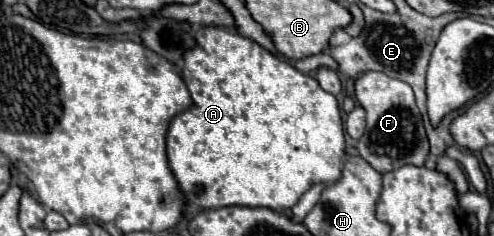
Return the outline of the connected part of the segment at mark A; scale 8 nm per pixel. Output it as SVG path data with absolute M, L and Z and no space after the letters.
M203 26L197 30L195 38L197 38L197 46L193 46L193 50L189 50L189 54L185 54L185 58L183 58L183 62L185 62L183 80L191 92L193 104L185 112L181 112L179 116L173 118L169 132L167 132L169 166L171 166L171 172L173 172L179 188L185 192L187 202L193 206L201 206L203 210L223 208L223 206L265 206L265 208L273 208L273 210L285 210L285 208L291 208L301 198L301 194L311 188L311 184L337 182L341 176L339 166L341 166L341 156L345 150L345 138L343 138L341 114L339 114L335 96L321 90L321 86L317 84L315 78L295 70L291 64L273 56L269 50L261 48L251 38L245 38L233 30L219 28L219 26Z

